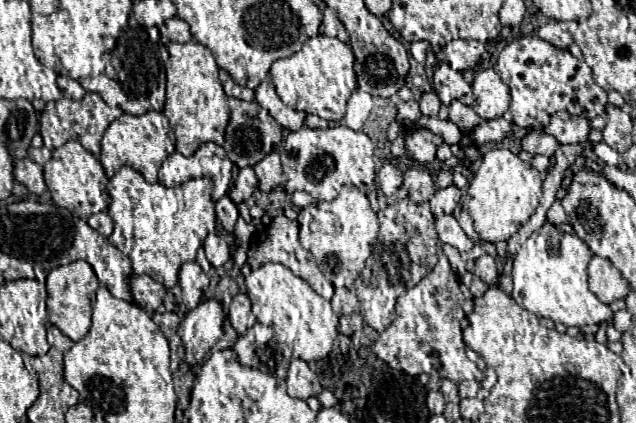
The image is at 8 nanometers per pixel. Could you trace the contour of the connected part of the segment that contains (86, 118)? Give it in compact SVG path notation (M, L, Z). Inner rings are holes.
M86 92L82 100L64 100L48 102L40 114L39 134L42 136L43 145L50 150L63 146L69 140L78 140L88 152L94 156L100 154L100 142L108 124L120 118L124 112L116 106L110 108L96 92Z

